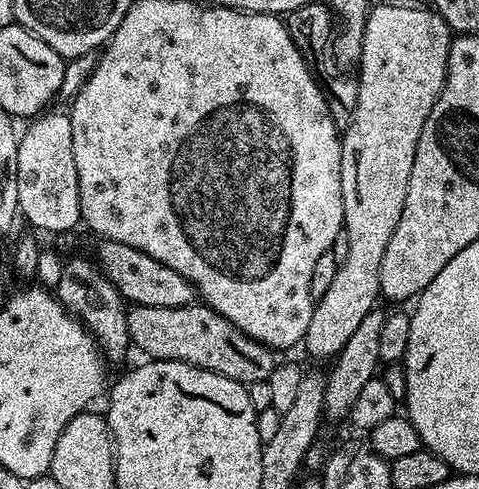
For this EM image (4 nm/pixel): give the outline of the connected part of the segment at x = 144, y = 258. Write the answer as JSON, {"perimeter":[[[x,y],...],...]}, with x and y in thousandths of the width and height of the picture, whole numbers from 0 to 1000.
{"perimeter":[[[215,491],[207,499],[207,544],[217,562],[246,591],[246,599],[269,622],[286,628],[390,628],[411,609],[409,589],[380,558],[355,550],[355,542],[338,542],[338,534],[322,534],[296,509],[280,509],[280,501],[255,501],[255,493]]]}

